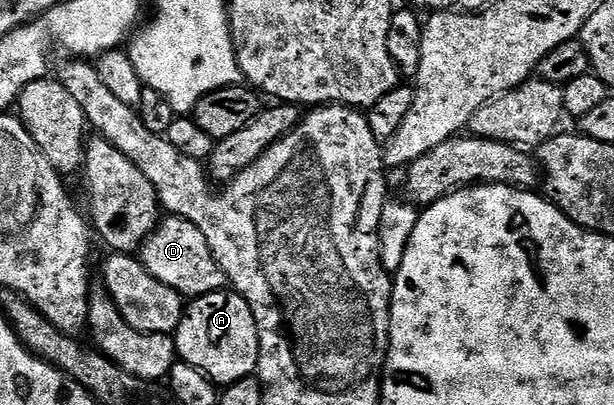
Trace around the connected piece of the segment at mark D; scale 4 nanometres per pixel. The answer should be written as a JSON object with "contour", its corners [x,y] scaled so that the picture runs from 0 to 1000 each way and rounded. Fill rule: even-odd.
{"contour":[[[269,536],[256,556],[254,570],[235,595],[225,620],[225,635],[244,672],[244,681],[251,681],[251,691],[270,701],[308,738],[318,741],[332,726],[366,714],[365,674],[353,652],[352,635],[342,622],[336,583],[329,583],[329,573],[300,538]]]}

